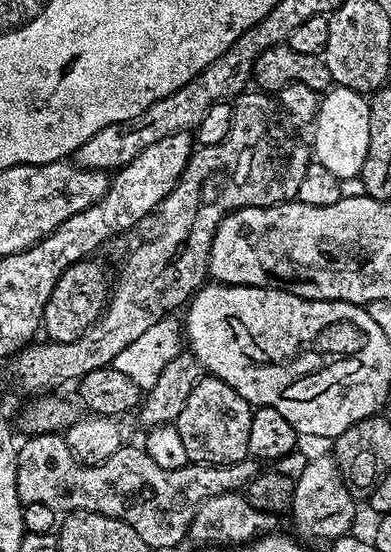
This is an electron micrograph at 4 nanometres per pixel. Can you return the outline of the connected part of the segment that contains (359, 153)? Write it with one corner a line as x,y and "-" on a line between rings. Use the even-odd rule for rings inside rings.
341,87
331,88
319,100
318,114
314,116
312,128
314,128
313,160
320,162
324,167
328,167
328,171
332,171
332,175
336,175
339,181
352,179
361,174
364,167
364,155
368,155
368,139
370,138
370,102
363,94

